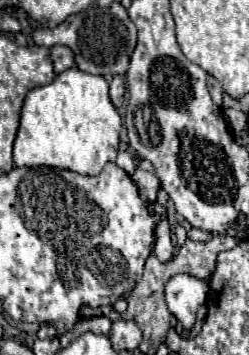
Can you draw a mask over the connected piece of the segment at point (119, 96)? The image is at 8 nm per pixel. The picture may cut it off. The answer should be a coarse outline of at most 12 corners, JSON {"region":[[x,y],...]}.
{"region":[[115,75],[109,95],[115,107],[125,103],[125,77]]}

